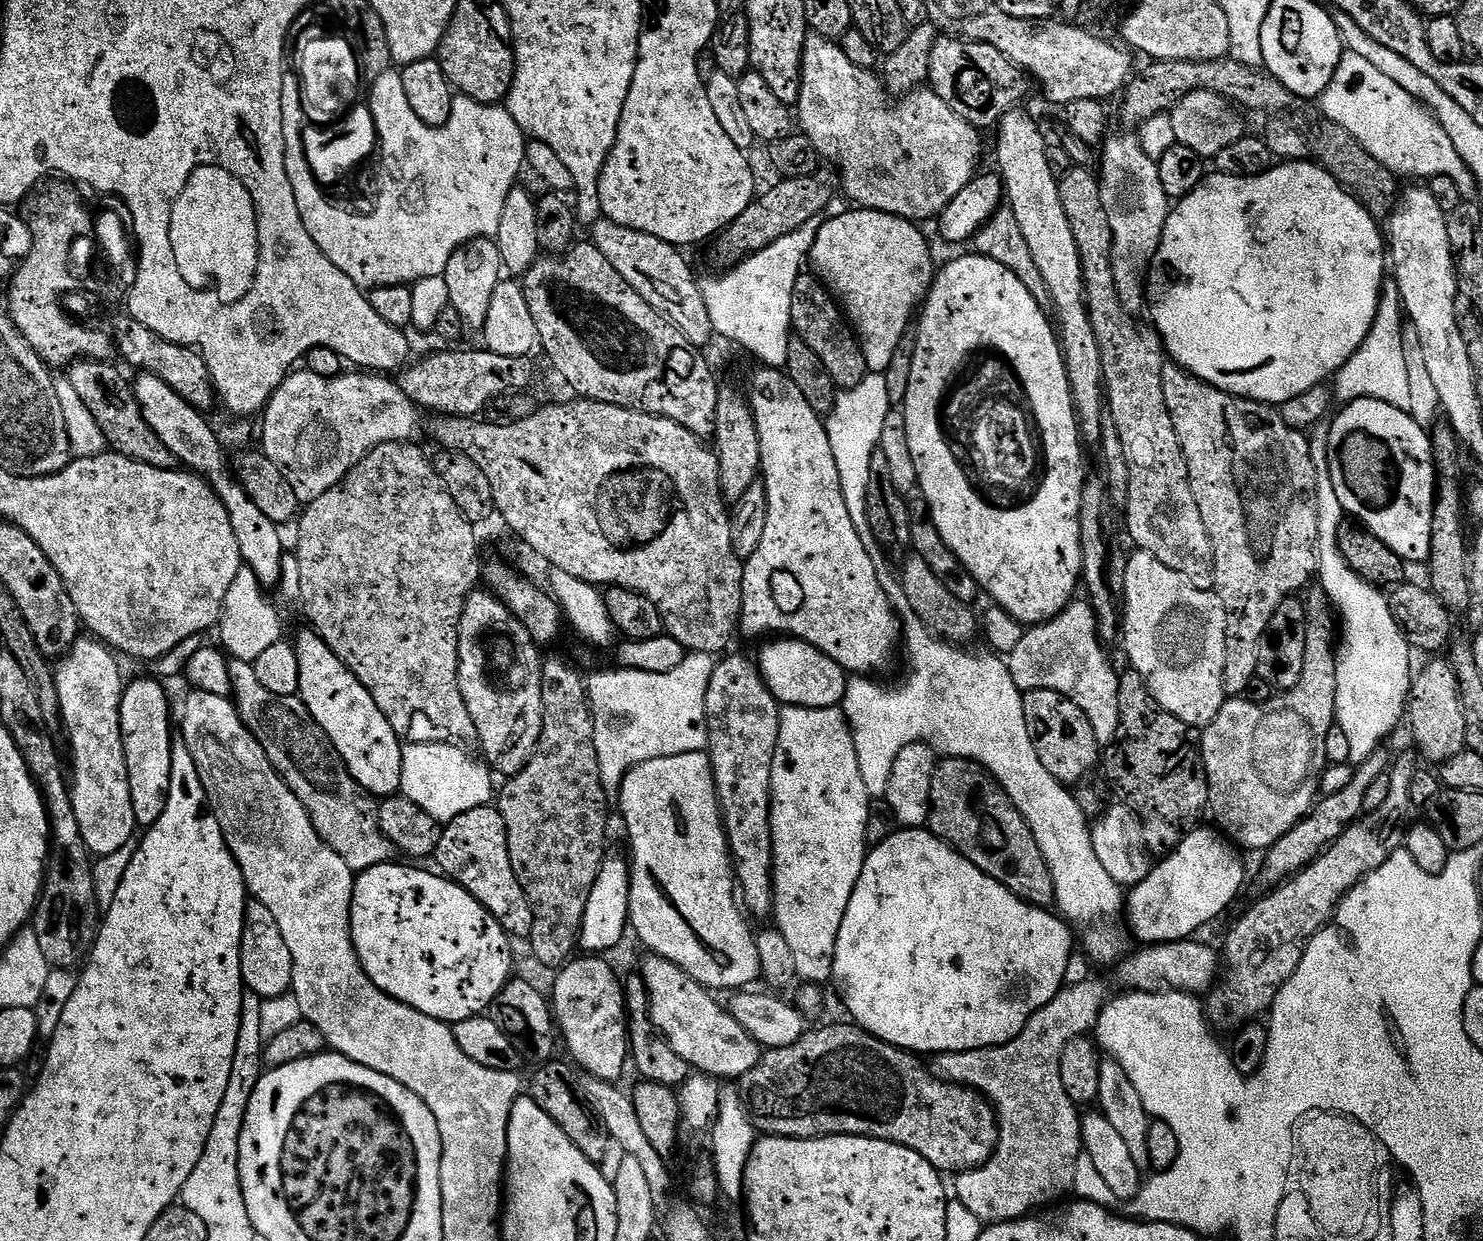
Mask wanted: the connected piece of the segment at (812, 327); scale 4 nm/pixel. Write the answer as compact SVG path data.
M802 274L794 282L792 295L792 330L802 342L810 346L830 374L837 389L858 386L870 374L866 358L860 349L856 333L852 331L845 313L831 292L824 287L824 281L812 274Z

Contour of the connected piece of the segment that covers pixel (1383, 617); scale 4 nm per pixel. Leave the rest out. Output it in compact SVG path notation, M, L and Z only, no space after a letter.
M1317 427L1311 433L1310 443L1318 486L1318 584L1338 609L1339 623L1340 620L1344 623L1344 636L1342 632L1342 643L1339 645L1336 661L1336 724L1350 742L1350 761L1359 762L1370 758L1370 754L1374 754L1376 749L1385 743L1384 739L1399 726L1400 719L1405 719L1406 709L1409 707L1408 696L1412 693L1413 653L1410 651L1408 639L1390 610L1388 596L1373 584L1367 584L1358 574L1354 574L1354 570L1350 570L1350 566L1342 558L1342 552L1338 550L1336 535L1338 526L1342 526L1346 519L1346 513L1342 502L1338 502L1338 493L1334 491L1334 482L1328 469L1328 428Z

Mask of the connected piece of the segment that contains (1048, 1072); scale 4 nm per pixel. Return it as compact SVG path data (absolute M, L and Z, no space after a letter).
M1084 980L1081 984L1069 983L1060 989L1055 998L1046 1006L1042 1006L1030 1018L1030 1022L1026 1022L1026 1026L1022 1030L1022 1034L1018 1034L1010 1042L1000 1044L996 1048L979 1048L978 1050L966 1050L965 1052L945 1052L937 1055L933 1064L930 1064L931 1071L939 1076L941 1080L948 1081L949 1084L962 1084L966 1088L973 1088L974 1091L980 1093L989 1104L996 1110L998 1123L1000 1125L1000 1137L996 1143L996 1153L986 1161L981 1168L975 1168L973 1172L961 1172L955 1177L956 1192L955 1199L962 1202L962 1206L966 1206L966 1210L970 1210L970 1214L974 1214L974 1218L978 1218L985 1225L1002 1224L1005 1220L1019 1220L1027 1217L1035 1208L1040 1208L1043 1204L1048 1204L1051 1200L1056 1200L1059 1196L1064 1196L1067 1192L1071 1193L1074 1189L1074 1176L1076 1167L1078 1166L1078 1158L1082 1155L1082 1141L1080 1139L1080 1122L1081 1113L1078 1111L1078 1105L1070 1100L1066 1090L1062 1086L1062 1073L1059 1070L1060 1059L1063 1051L1072 1039L1087 1037L1089 1033L1096 1027L1096 1023L1100 1021L1100 1015L1106 1003L1106 995L1104 996L1104 984L1100 980Z

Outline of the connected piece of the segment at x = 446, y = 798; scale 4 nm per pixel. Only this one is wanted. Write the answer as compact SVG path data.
M447 743L403 745L400 792L410 802L414 802L414 806L418 806L438 822L458 818L458 814L466 814L466 810L487 808L494 800L494 776L488 764L479 759L476 761L468 753L471 751L455 743Z

